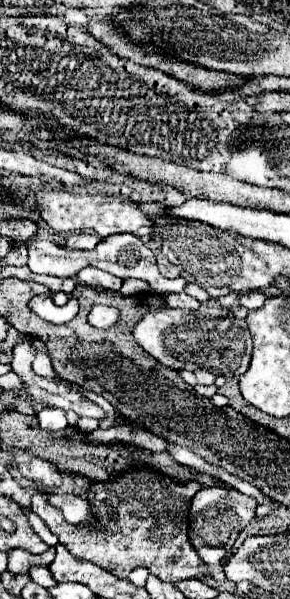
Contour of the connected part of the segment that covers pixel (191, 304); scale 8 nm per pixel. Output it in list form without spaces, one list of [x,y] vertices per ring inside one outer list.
[[[181,292],[181,294],[167,294],[167,296],[165,296],[165,300],[167,300],[167,304],[169,304],[171,308],[187,308],[187,310],[197,310],[197,308],[201,306],[195,298],[187,296],[185,292]]]

